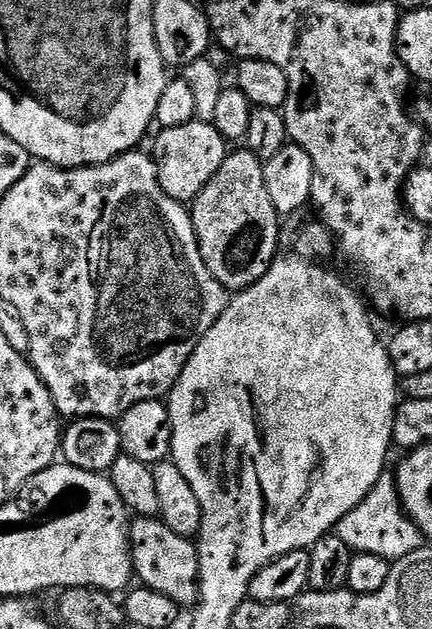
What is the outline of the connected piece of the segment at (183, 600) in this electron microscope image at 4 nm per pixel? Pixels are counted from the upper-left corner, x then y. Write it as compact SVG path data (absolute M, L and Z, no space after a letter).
M135 517L129 523L131 566L138 582L173 597L180 608L191 609L199 602L199 549L192 540L169 529L158 517Z

